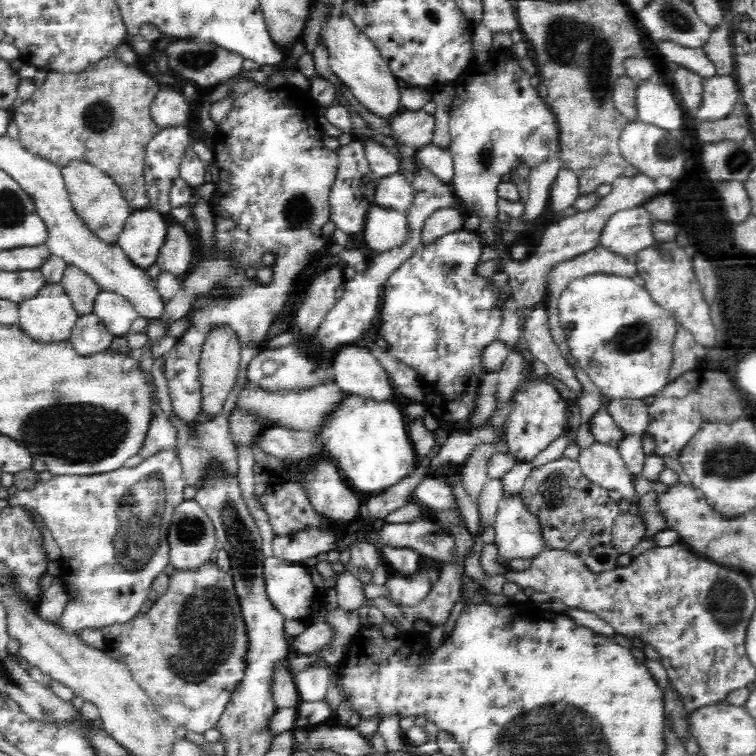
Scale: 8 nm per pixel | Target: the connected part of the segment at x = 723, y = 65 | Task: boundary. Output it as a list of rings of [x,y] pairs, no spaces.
[[[720,23],[711,27],[708,40],[701,46],[706,56],[714,63],[715,76],[730,76],[734,73],[730,26]]]

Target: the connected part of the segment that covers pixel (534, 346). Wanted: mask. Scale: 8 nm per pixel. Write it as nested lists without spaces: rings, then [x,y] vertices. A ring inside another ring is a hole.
[[[544,302],[536,304],[532,310],[524,314],[524,324],[520,326],[523,330],[524,339],[533,358],[537,358],[546,365],[547,372],[552,374],[556,380],[566,384],[574,394],[580,397],[582,394],[582,383],[576,378],[574,368],[560,355],[548,323],[548,313]]]

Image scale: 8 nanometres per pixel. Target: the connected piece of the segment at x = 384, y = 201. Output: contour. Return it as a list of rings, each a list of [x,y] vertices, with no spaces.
[[[402,172],[379,179],[375,188],[375,204],[404,213],[410,208],[413,194],[410,178]]]

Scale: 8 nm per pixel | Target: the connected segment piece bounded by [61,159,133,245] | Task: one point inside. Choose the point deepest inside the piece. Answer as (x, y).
(96, 198)

